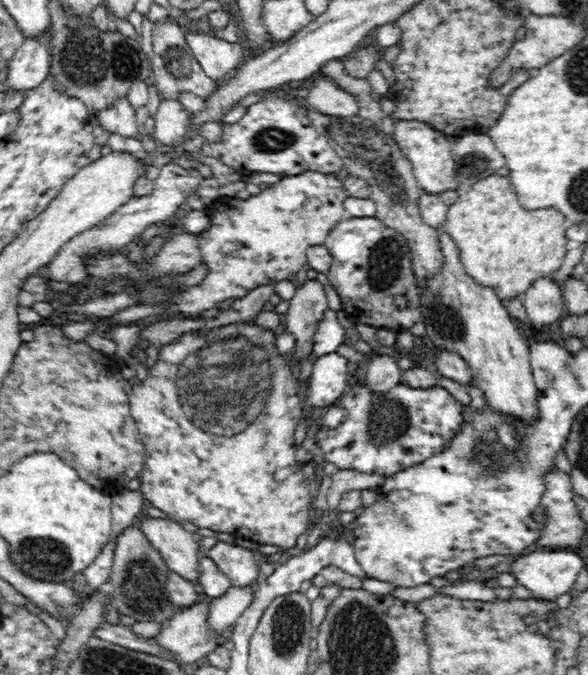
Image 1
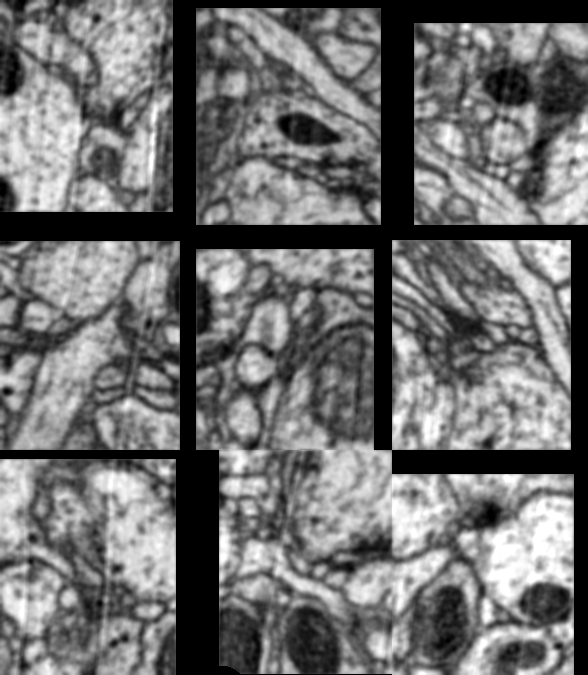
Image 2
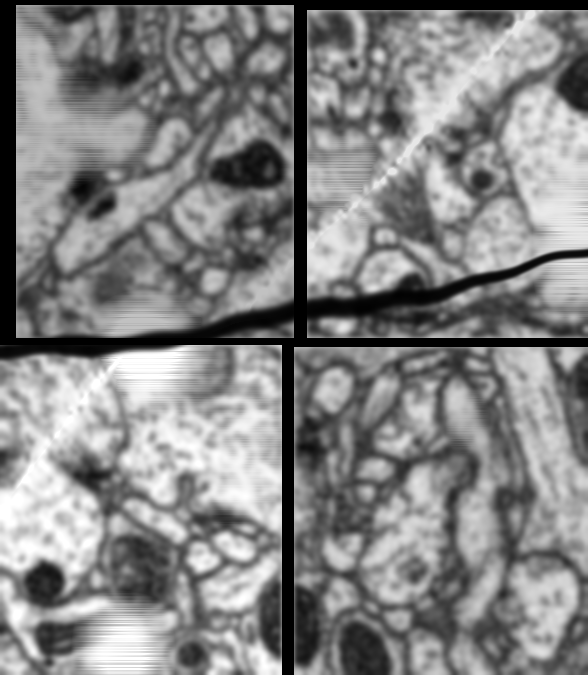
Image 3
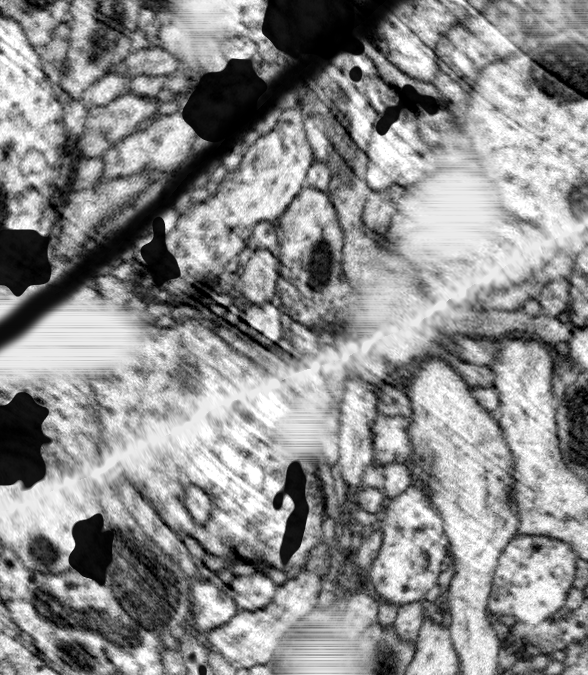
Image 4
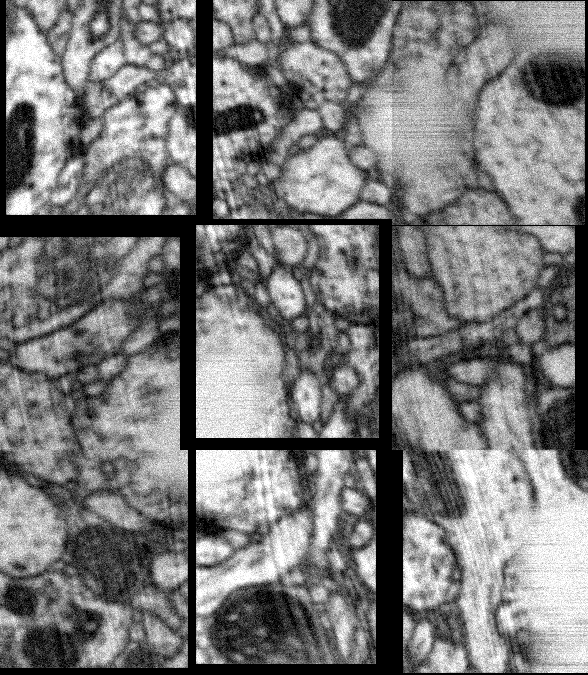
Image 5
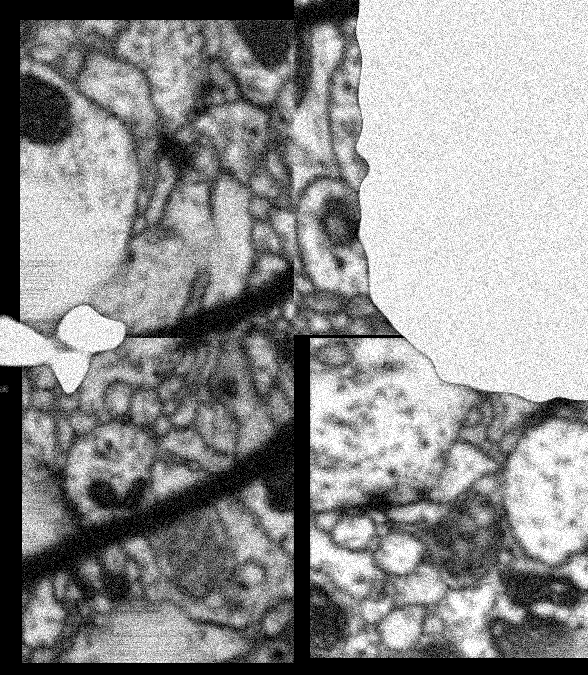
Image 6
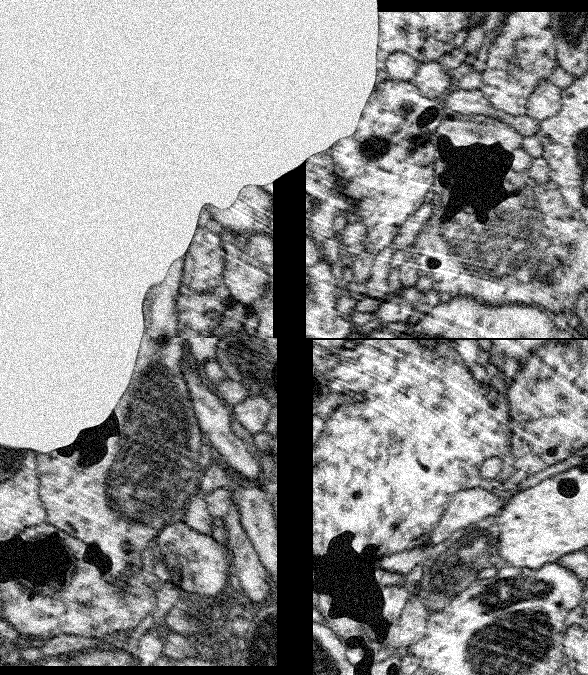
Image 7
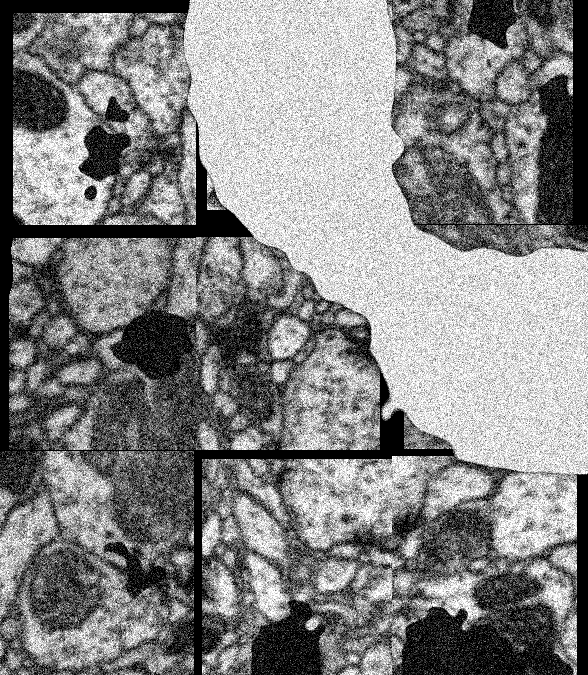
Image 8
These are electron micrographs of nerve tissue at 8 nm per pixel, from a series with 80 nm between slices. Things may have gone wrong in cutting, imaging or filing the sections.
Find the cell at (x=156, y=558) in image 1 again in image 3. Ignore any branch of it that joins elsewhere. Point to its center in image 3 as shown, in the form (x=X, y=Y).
(x=140, y=568)

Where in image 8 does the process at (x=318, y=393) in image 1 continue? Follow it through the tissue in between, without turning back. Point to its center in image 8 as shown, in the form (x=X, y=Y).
(x=247, y=444)

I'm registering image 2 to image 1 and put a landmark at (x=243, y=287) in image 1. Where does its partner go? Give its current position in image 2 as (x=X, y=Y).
(x=340, y=281)

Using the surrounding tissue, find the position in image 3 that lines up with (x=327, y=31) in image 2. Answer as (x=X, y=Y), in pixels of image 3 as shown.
(x=236, y=22)

